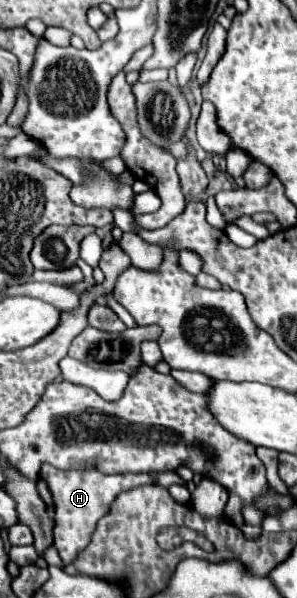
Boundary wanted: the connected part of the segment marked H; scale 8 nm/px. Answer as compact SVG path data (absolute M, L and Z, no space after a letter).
M49 463L41 465L39 471L41 479L47 481L53 501L55 501L55 547L59 551L59 557L63 565L73 563L79 553L91 543L91 533L97 527L97 521L109 511L111 503L119 495L119 491L127 491L137 485L147 483L161 483L163 487L169 487L173 483L181 483L179 475L175 471L161 471L161 473L119 473L119 475L105 475L93 469L85 471L61 471Z

